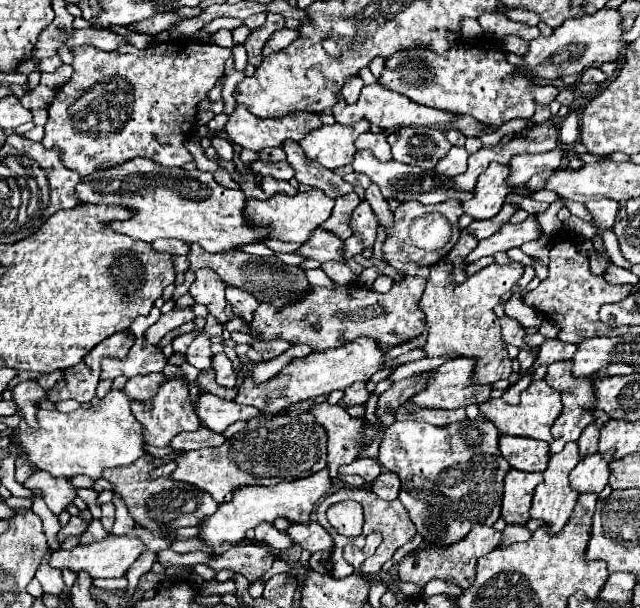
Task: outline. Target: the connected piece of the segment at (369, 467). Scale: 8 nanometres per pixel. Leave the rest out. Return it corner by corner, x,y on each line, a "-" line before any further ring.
359,458
359,460
343,466
341,472
345,472
345,474
359,474
367,482
371,482
371,480
375,480
381,474
381,464
375,458

